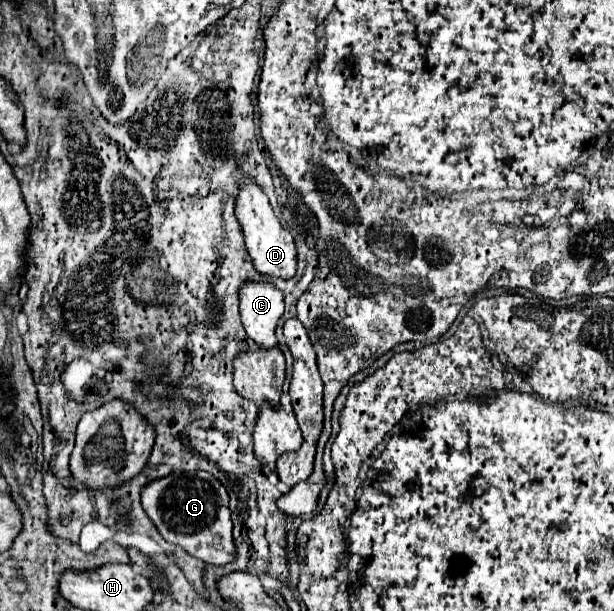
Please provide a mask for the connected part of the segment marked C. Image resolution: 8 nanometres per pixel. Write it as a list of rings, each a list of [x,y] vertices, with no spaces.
[[[246,282],[240,290],[240,316],[248,338],[264,350],[278,348],[276,326],[284,314],[284,300],[274,284]]]

